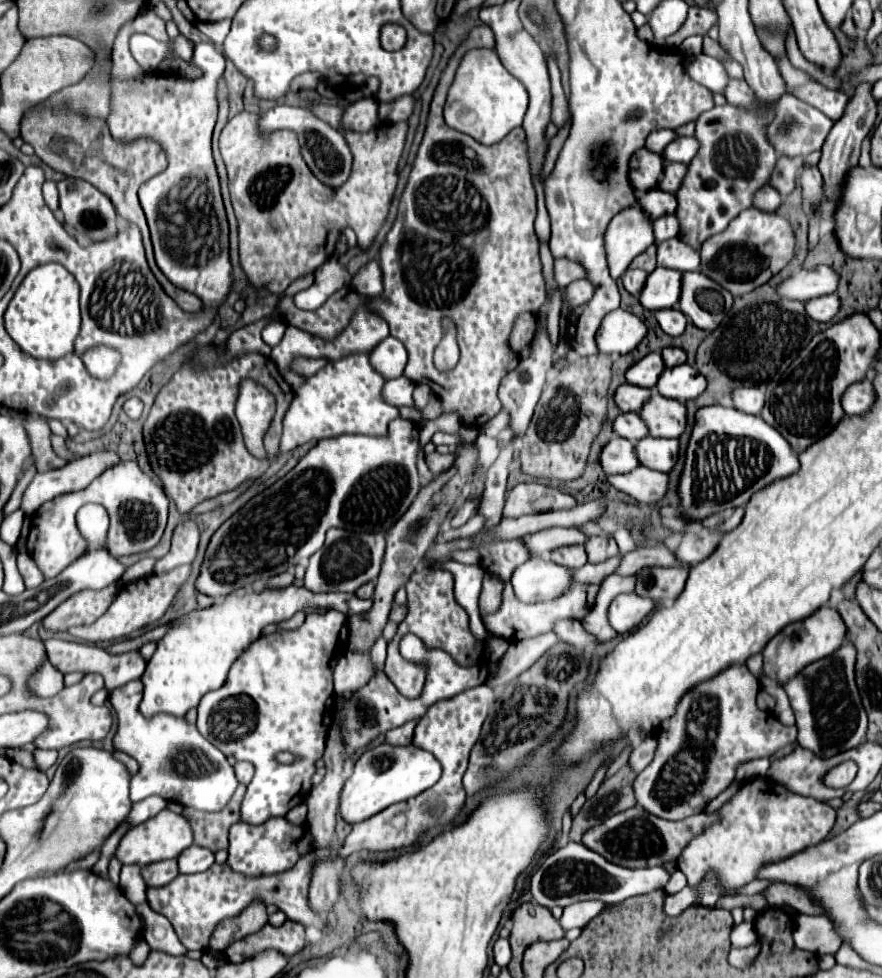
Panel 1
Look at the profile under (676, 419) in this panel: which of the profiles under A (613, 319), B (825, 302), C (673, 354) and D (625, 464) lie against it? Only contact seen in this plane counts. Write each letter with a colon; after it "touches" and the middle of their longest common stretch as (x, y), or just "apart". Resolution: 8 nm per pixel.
A: apart
B: apart
C: apart
D: apart

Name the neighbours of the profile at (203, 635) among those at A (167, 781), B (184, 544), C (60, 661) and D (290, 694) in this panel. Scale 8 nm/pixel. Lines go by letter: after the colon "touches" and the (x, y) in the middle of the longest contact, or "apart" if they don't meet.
A: touches (156, 713)
B: apart
C: touches (144, 670)
D: touches (229, 671)

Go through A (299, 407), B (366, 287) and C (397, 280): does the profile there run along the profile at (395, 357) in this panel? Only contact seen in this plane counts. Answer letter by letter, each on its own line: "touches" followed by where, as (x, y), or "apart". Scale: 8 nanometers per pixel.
A: touches (369, 361)
B: apart
C: touches (405, 349)

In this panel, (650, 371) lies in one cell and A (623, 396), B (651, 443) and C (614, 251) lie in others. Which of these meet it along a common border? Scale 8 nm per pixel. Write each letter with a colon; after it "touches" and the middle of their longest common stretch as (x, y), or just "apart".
A: touches (638, 385)
B: apart
C: apart

